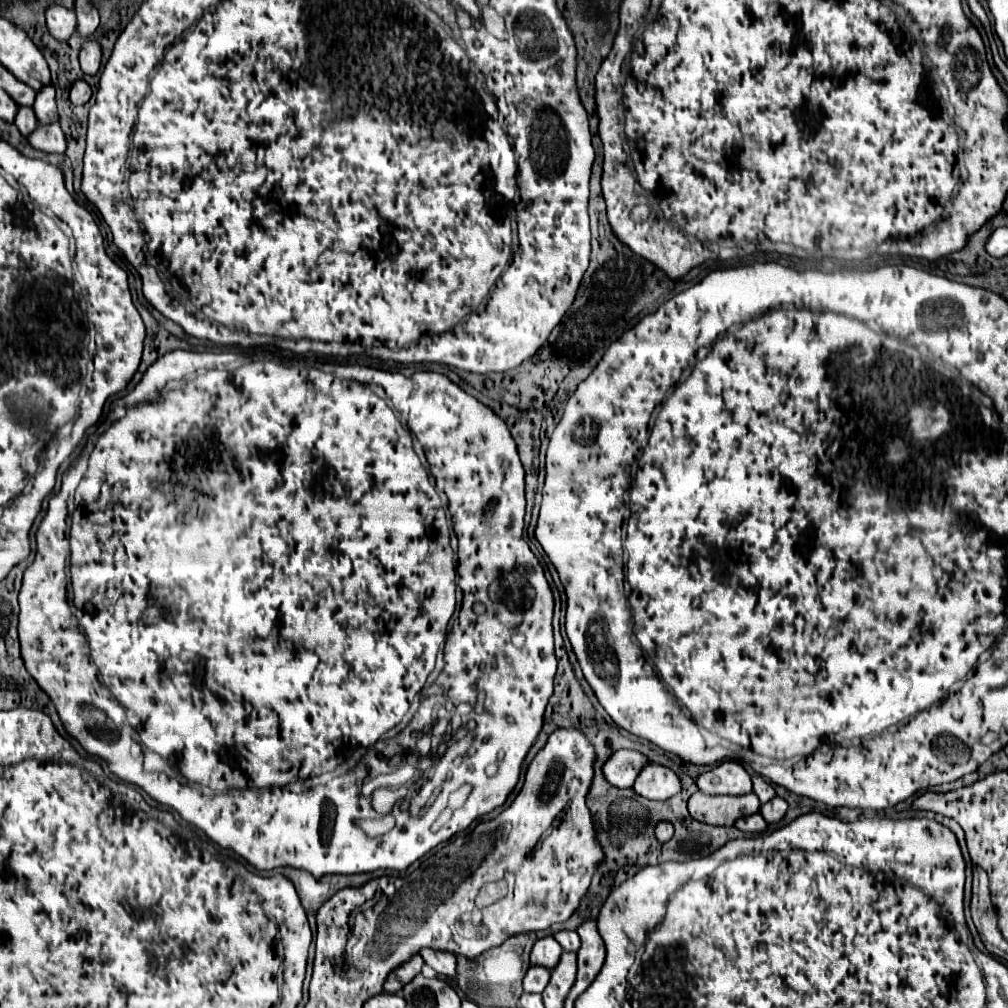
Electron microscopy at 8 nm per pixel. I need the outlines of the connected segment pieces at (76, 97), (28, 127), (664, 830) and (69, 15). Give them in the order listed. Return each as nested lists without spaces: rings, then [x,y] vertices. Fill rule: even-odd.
[[[77,79],[75,83],[73,83],[73,87],[71,87],[71,95],[69,95],[69,99],[75,103],[75,105],[85,105],[89,99],[91,99],[91,87],[89,87],[89,83],[85,81],[85,79]]]
[[[19,107],[19,113],[15,117],[15,125],[21,131],[21,135],[25,135],[25,137],[37,127],[37,119],[35,119],[35,113],[31,111],[31,107]]]
[[[661,821],[661,823],[657,823],[657,827],[655,827],[655,835],[657,835],[657,839],[663,843],[663,841],[669,841],[671,837],[673,837],[673,825],[669,823],[669,821]]]
[[[51,3],[45,11],[45,17],[47,17],[47,27],[49,27],[51,35],[59,41],[69,39],[71,33],[75,31],[75,27],[77,27],[75,13],[71,9],[65,9],[63,5]]]

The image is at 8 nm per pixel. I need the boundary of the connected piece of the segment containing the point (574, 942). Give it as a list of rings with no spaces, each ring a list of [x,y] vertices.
[[[557,931],[553,933],[553,937],[559,941],[559,945],[565,949],[565,951],[579,951],[579,935],[577,931]]]

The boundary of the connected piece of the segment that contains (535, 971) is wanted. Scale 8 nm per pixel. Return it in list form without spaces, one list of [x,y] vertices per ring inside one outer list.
[[[531,965],[525,979],[523,979],[523,991],[525,993],[543,993],[543,989],[549,983],[549,969]]]

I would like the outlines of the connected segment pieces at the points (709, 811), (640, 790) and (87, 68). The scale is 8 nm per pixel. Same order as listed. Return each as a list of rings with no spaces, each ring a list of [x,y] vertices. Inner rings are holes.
[[[697,791],[687,801],[687,809],[693,819],[709,825],[733,825],[739,817],[753,815],[761,807],[755,793],[725,797],[725,795],[705,795]]]
[[[651,763],[643,767],[643,771],[639,771],[633,791],[645,799],[665,801],[681,791],[681,781],[669,767]]]
[[[87,39],[87,41],[83,43],[79,61],[81,61],[81,69],[83,69],[83,73],[87,73],[87,75],[95,75],[95,73],[99,71],[99,65],[101,65],[101,45],[99,45],[99,41],[95,41],[95,39]]]

